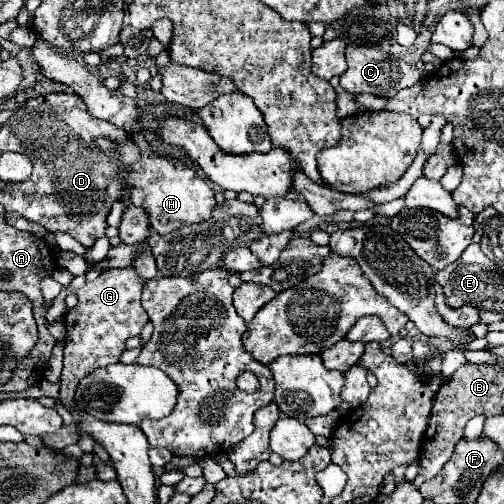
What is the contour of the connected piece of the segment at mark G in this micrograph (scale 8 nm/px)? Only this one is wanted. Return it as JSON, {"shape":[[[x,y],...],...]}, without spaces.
{"shape":[[[134,266],[104,270],[94,282],[86,282],[76,290],[78,304],[66,314],[66,346],[64,346],[64,370],[60,380],[60,398],[66,408],[78,410],[74,402],[74,392],[78,382],[100,366],[118,362],[125,351],[126,338],[142,332],[148,316],[142,308],[140,296],[144,288],[144,278],[138,276]]]}

